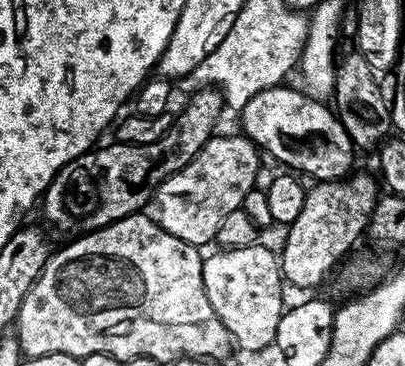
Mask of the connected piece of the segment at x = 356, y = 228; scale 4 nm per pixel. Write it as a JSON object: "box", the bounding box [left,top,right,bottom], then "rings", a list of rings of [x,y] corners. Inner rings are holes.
{"box":[281,172,381,290],"rings":[[[355,172],[346,178],[339,179],[338,182],[316,181],[314,183],[315,187],[312,185],[310,189],[308,189],[307,195],[305,196],[305,205],[302,206],[301,212],[297,216],[297,220],[293,220],[290,226],[286,227],[285,234],[287,234],[287,239],[285,239],[283,242],[283,254],[281,250],[281,269],[283,272],[284,279],[286,279],[286,281],[290,283],[290,285],[292,282],[293,285],[300,286],[300,288],[303,290],[309,289],[310,286],[321,285],[322,282],[326,280],[327,273],[329,273],[330,270],[333,269],[335,265],[337,265],[336,267],[338,267],[340,263],[342,263],[344,259],[346,259],[348,255],[352,253],[351,245],[353,245],[354,242],[357,241],[359,237],[361,236],[364,237],[367,228],[367,223],[370,222],[371,220],[371,213],[373,212],[375,203],[378,202],[381,197],[380,183],[376,181],[376,179],[375,182],[373,179],[370,178],[369,175],[358,174],[358,172]]]}

